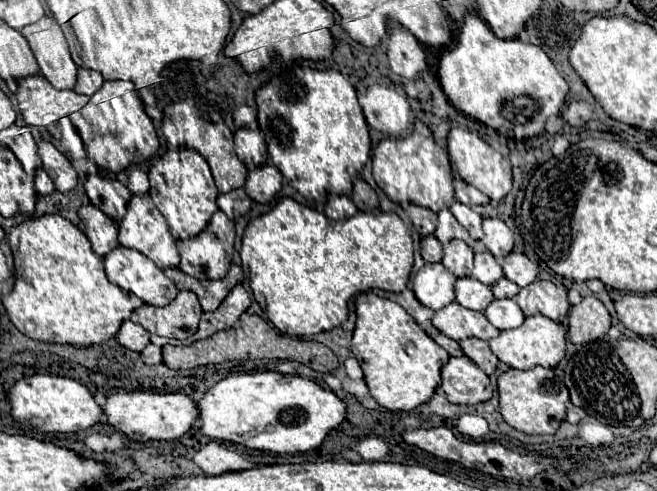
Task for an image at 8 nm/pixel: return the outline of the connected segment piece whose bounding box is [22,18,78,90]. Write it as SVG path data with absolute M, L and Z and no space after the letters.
M42 18L40 22L26 26L22 36L28 40L44 78L58 90L72 90L78 66L70 58L68 42L58 22L54 18Z

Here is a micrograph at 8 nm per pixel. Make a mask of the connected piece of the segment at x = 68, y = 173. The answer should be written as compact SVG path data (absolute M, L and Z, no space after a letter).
M42 140L38 144L38 154L42 158L44 170L48 170L48 176L52 178L58 192L70 192L76 188L76 170L72 168L70 160L54 148L52 142Z

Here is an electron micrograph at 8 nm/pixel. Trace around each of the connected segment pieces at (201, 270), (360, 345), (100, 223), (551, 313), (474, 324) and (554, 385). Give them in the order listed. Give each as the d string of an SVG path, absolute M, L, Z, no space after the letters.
M218 210L212 216L212 220L204 232L200 232L196 238L178 242L178 252L182 258L180 270L192 278L198 278L198 280L220 280L220 278L224 278L228 274L232 254L234 254L234 236L236 236L234 234L234 222L228 220L222 210Z
M374 292L356 298L356 330L352 346L372 398L388 410L410 412L428 402L440 384L440 368L450 358L400 304L380 298Z
M88 204L78 210L78 216L84 226L84 234L88 236L92 250L98 256L106 256L110 250L118 248L118 224L108 218L100 208Z
M536 280L536 282L528 284L526 288L520 288L520 292L516 294L514 300L518 302L518 306L522 308L522 312L526 316L536 316L540 312L542 316L548 316L554 322L562 322L570 310L570 302L566 298L566 288L560 288L560 286L552 284L550 280Z
M452 302L438 310L432 318L432 324L446 334L448 338L460 342L464 338L480 338L480 340L490 340L500 334L496 326L492 326L482 312L468 310L460 306L458 302Z
M542 366L532 370L506 370L498 376L498 394L502 418L524 434L556 434L566 418L566 402L570 400L564 382L554 374L554 370Z

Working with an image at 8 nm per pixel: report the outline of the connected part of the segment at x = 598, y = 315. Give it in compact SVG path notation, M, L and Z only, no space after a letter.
M586 296L580 304L572 306L568 320L572 344L588 344L606 336L612 324L606 306L596 296Z

